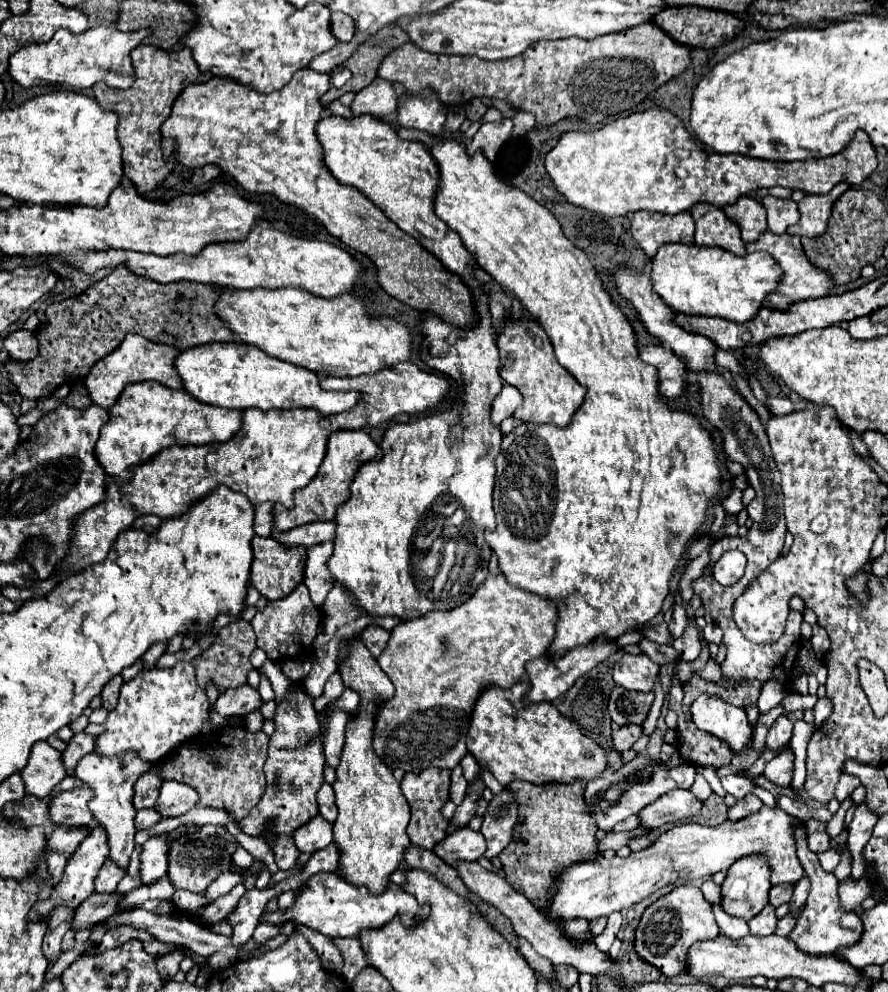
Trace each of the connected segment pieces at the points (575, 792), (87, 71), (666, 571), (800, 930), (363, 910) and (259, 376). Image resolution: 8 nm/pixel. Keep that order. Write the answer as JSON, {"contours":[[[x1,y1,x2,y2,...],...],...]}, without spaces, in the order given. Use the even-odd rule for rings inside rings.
{"contours":[[[582,779,568,785,532,785,524,781,508,785,508,789,516,791,516,799,520,799,520,823,516,825,514,841,498,855,498,859,502,861,504,879,512,889,528,897,542,915,550,911,558,875,576,863,600,857,596,839,598,827,584,807,584,787,586,783]],[[116,23,98,25,86,29,84,33,72,33,70,29,58,29,48,43,22,47,20,53,14,53,10,59,8,73,22,87,40,85,42,81,62,85,66,89,86,89,98,81,108,83,116,89,128,89,134,83,134,67,130,53,138,47,150,31,120,31]],[[398,129,398,137,400,139,410,139,410,141,420,141,424,145,428,145,438,171,440,171,440,183,434,195,434,209,436,215,452,229,460,235,466,251,470,255,476,255,478,265,490,273,498,285,502,285,506,291,514,293,514,297,524,305,524,309,544,327,544,331,548,333,552,345,554,345,554,353,558,363,568,369,578,381,580,385,584,385,588,389,586,399,582,403,582,407,576,411,576,417,572,417,568,427,556,427,556,425,518,425,512,433,504,435,502,441,502,451,496,457,496,487,494,487,494,511,496,511,496,529,486,533,486,543,490,545,490,549,498,555,500,561,500,569,506,577,506,581,514,587,520,587,528,593,534,593,542,599,550,599,556,603,558,607,558,621,556,621,556,637,550,643,546,657,550,657,552,661,564,657,570,649,580,647,580,645,588,645,594,643,596,639,604,639,604,641,614,641,620,635,624,635,626,631,638,631,640,627,644,627,650,619,654,619,660,609,662,603,666,599,666,595,670,593,670,581,672,581,672,573,676,571,676,567,680,565,688,545,692,539,696,539,700,535,700,531,704,529,704,525,708,523,708,511,714,499,720,497,722,491,722,471,720,471,720,451,716,447,716,441,712,439,710,431,700,423,700,419,688,411,682,409,670,409,668,403,662,399,660,395,660,381,658,381,658,371,656,367,644,363,638,355,638,341,636,341,636,333,632,323,628,321,628,317,622,313,620,307,614,305,610,293,604,289,602,277,596,271,596,267,590,263,588,255,578,249,564,233,562,227,558,223,558,219,546,209,542,207,538,201,534,201,532,197,528,197,524,191,516,189,514,185,506,183,502,177,498,177,498,173,494,171,494,165,486,159,486,155,482,155,482,151,468,155,466,145,460,143,458,139,440,139,436,135,424,133,424,131,414,131,414,129]],[[794,817,794,835,796,835,796,847,798,847,798,859,806,871,806,875,810,877,810,883,812,883,812,889,810,889,810,895,808,895,808,901,798,917,798,923,794,927,794,931,788,935,790,939,794,939,794,943,802,949,802,951,808,951,810,955,830,955,830,953,836,953,838,949,842,947,850,947,854,945,862,933,864,933,864,925,862,925,862,919,852,913,852,911,840,911,840,903,836,899,836,877,834,873,826,873,822,867,820,867,820,861,818,861,818,855,810,851,808,847,808,841,806,841,806,827,804,827,804,821,802,819,796,819]],[[318,873,310,877,304,891,296,897,294,907,286,911,278,909,272,915,260,917,260,921,282,925,284,921,290,919,294,923,302,923,314,931,320,931,326,937,358,937,362,929,380,929,394,917,400,917,402,925,406,929,412,929,418,923,422,923,428,915,430,915,430,905,428,903,420,905,416,897,406,893,400,885,392,883,386,895,368,895,364,887,354,887,350,883,344,883,344,879,340,879,340,875,336,873]],[[212,343,182,351,176,361,176,371,184,381,184,389,192,397,206,405,224,409,248,409,260,407,268,409,296,409,312,407,320,415,336,415,352,409,360,401,360,393,336,393,324,391,320,387,320,377,304,367,286,363,282,359,270,357,262,349,246,343]]]}

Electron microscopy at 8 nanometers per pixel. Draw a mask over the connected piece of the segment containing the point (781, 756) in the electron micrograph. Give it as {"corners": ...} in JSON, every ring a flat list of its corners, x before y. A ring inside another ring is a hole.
{"corners":[[786,747,782,753,778,753,764,769,764,777,780,787,790,785,792,773,794,773,794,753,790,747]]}

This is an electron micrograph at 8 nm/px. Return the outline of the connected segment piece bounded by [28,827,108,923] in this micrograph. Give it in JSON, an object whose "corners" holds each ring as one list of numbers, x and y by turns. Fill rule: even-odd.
{"corners":[[96,827,96,831,92,831,92,835,88,835,88,839,76,849,76,855,72,855,72,859,68,859,60,883,52,889,52,899,38,901,32,907,32,911,28,913,28,921,32,921,32,923,34,921,48,921,56,907,60,907,60,905,64,905,64,907,78,907,84,899,88,899,88,895,94,893,94,879,98,875,98,869,106,861,106,857,108,857,106,831,102,827]]}

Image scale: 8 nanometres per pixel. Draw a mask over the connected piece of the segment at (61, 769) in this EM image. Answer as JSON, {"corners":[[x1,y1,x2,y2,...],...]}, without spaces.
{"corners":[[40,741,32,747,28,765,20,771,26,793,38,799,48,797,56,785,66,777,66,767,62,763,62,753,50,747,46,741]]}

